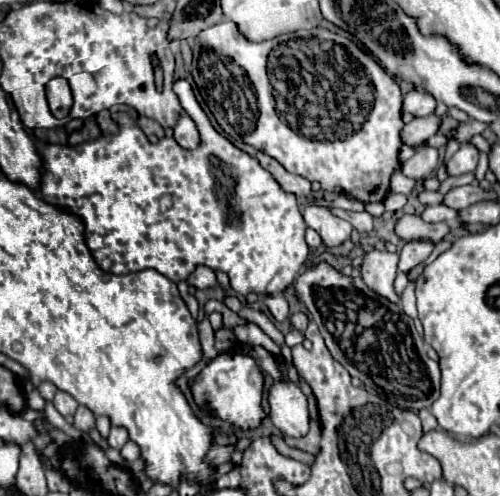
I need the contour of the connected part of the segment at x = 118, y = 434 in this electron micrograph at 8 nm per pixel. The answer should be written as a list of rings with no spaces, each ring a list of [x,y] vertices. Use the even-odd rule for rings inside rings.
[[[118,426],[118,428],[112,428],[112,430],[110,430],[108,444],[110,444],[112,448],[120,450],[120,448],[122,448],[126,442],[128,442],[128,430],[124,430],[122,426]]]

